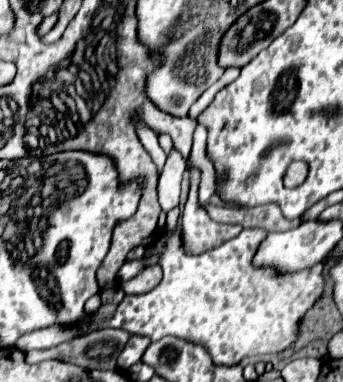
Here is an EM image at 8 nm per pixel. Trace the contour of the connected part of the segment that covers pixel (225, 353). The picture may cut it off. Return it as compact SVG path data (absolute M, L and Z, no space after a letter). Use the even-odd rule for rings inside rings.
M176 228L170 234L168 244L166 244L166 252L160 258L164 278L156 288L152 288L146 294L136 294L136 296L126 294L124 300L118 304L114 318L102 326L82 328L82 330L78 330L78 328L42 328L42 330L30 332L28 336L22 336L16 342L16 348L26 350L26 352L38 350L38 348L52 348L56 344L62 344L62 342L74 338L74 336L82 336L82 334L88 334L92 330L112 326L112 328L124 328L132 334L148 336L152 342L156 342L164 336L176 336L176 338L182 338L186 342L202 344L206 348L206 352L212 356L212 360L216 364L224 364L224 366L234 366L242 358L254 356L254 354L282 352L284 348L288 348L294 342L298 320L306 314L306 310L314 304L314 300L320 298L320 294L324 290L322 264L316 264L312 268L300 270L300 272L284 276L284 278L268 268L264 268L264 270L254 268L252 256L254 256L260 240L264 240L264 236L266 236L264 230L242 230L236 238L224 242L222 246L218 246L214 250L208 250L200 256L186 256L182 250L180 228Z

